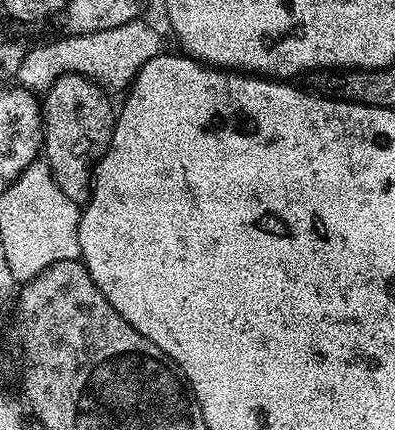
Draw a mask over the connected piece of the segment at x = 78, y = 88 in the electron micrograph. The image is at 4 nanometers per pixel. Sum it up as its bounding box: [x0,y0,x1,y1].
[41,74,116,205]

